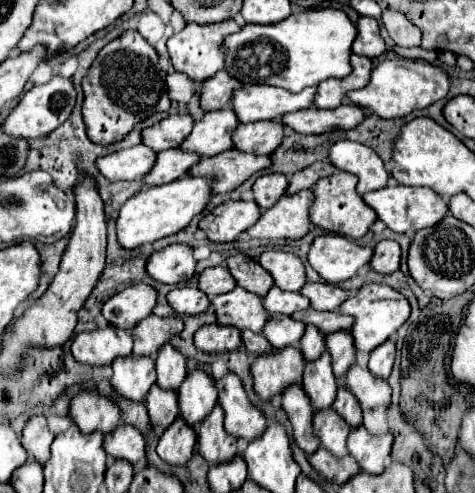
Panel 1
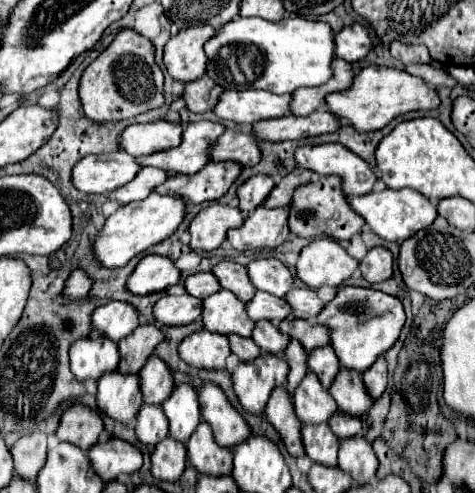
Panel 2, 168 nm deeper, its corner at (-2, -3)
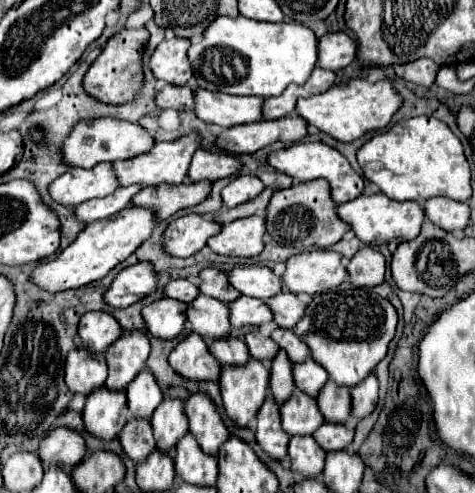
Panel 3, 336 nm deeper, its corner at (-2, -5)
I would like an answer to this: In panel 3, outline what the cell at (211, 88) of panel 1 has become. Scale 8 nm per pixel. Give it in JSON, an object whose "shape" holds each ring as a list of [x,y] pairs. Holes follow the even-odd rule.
{"shape":[[[166,85],[162,91],[158,91],[156,95],[156,105],[160,109],[176,109],[176,111],[192,111],[192,105],[194,105],[194,99],[192,99],[192,87],[190,85],[184,85],[184,87],[178,87],[178,85]]]}

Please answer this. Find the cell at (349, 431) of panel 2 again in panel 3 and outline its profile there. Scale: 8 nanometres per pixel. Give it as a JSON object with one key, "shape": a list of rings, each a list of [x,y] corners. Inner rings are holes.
{"shape":[[[326,421],[312,437],[326,451],[338,451],[338,449],[346,449],[352,443],[352,439],[354,439],[354,427],[350,423],[332,425],[332,423]]]}

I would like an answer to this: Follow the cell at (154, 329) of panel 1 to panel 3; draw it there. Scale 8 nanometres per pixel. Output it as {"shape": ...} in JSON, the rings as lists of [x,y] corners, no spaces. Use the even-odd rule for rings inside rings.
{"shape":[[[126,331],[116,343],[106,351],[108,361],[108,389],[126,389],[132,377],[146,367],[150,353],[148,335],[142,331]]]}

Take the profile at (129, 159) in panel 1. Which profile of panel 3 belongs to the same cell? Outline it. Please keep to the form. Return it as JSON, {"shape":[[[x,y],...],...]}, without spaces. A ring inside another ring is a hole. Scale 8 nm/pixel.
{"shape":[[[100,163],[92,169],[72,167],[50,185],[50,195],[60,205],[76,207],[88,199],[106,197],[114,193],[116,187],[120,187],[120,183],[116,181],[112,163]]]}

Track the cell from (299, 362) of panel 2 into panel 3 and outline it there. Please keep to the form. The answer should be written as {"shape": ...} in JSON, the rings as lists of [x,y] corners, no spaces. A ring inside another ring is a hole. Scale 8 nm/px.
{"shape":[[[280,349],[278,355],[272,361],[270,367],[270,391],[276,399],[278,405],[282,405],[284,401],[288,401],[288,397],[292,395],[292,391],[296,389],[296,383],[292,383],[292,361],[288,361],[288,355]]]}

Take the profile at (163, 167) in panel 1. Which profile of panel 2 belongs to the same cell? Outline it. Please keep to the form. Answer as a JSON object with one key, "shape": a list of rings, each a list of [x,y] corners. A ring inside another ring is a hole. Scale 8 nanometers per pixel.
{"shape":[[[144,167],[138,171],[138,175],[126,183],[124,187],[118,187],[116,191],[108,193],[108,199],[118,201],[120,205],[128,205],[132,201],[140,201],[144,197],[148,197],[152,193],[154,187],[158,187],[160,183],[164,183],[168,175],[164,175],[164,171],[156,171],[156,167]]]}

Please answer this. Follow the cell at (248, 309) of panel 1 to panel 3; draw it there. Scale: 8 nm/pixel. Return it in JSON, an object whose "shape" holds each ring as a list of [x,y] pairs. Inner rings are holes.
{"shape":[[[198,295],[186,311],[192,331],[206,339],[224,339],[230,335],[232,327],[228,323],[228,305],[216,301],[214,297]]]}

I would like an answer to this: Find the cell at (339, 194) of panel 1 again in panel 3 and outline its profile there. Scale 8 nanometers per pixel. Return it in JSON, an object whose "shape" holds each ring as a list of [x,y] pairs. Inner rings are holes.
{"shape":[[[308,181],[308,183],[294,183],[288,189],[280,189],[272,195],[272,201],[266,211],[266,225],[268,235],[278,241],[280,245],[294,247],[294,249],[326,249],[338,243],[344,233],[348,231],[348,223],[340,221],[336,215],[336,205],[332,201],[328,181]]]}

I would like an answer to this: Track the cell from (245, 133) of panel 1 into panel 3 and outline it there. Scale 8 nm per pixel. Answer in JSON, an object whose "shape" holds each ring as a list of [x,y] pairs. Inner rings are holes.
{"shape":[[[198,149],[192,157],[192,165],[188,171],[190,181],[218,181],[222,177],[236,175],[242,169],[242,163],[236,155],[224,153],[224,151],[208,151],[208,149]]]}

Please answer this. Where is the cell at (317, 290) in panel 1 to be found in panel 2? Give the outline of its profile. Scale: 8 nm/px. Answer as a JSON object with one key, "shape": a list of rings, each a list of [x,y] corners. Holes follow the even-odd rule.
{"shape":[[[308,287],[292,289],[284,295],[284,299],[292,309],[292,317],[308,319],[308,321],[312,321],[316,317],[316,311],[320,311],[320,307],[324,305],[324,301],[318,299],[316,291],[308,289]]]}

